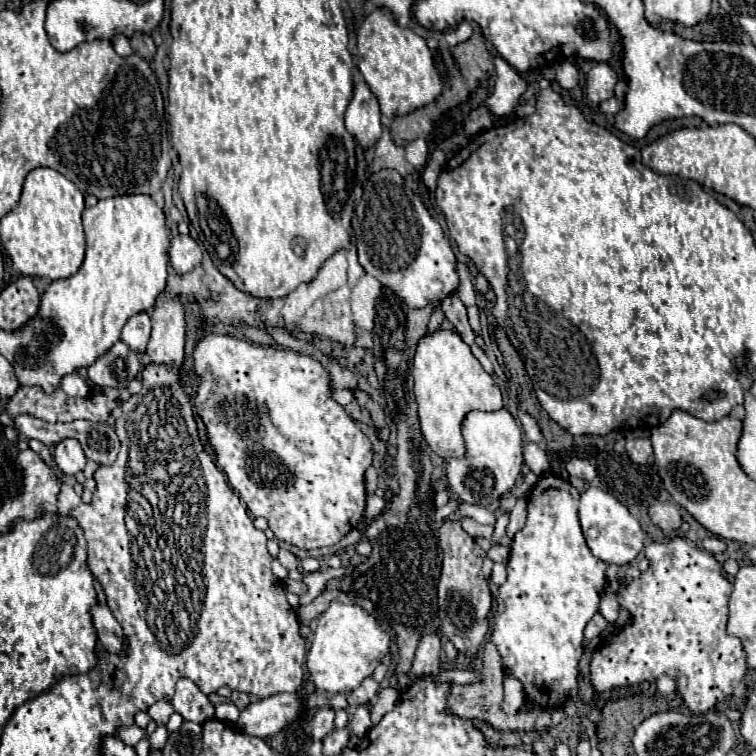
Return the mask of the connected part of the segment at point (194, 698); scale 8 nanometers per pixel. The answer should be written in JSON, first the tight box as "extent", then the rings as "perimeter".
{"extent":[171,678,215,724],"perimeter":[[[181,678],[177,682],[177,690],[171,704],[183,716],[183,720],[193,720],[203,724],[215,716],[215,706],[189,678]]]}

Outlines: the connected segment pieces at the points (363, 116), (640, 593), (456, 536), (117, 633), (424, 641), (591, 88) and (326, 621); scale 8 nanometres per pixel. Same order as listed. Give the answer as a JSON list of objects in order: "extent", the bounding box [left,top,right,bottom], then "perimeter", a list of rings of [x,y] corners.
[{"extent":[345,80,381,146],"perimeter":[[[359,80],[355,84],[355,96],[345,112],[345,128],[355,136],[361,146],[373,146],[381,138],[381,112],[375,94]]]},{"extent":[589,536,747,712],"perimeter":[[[679,536],[647,544],[645,558],[649,560],[647,572],[643,572],[639,580],[627,584],[625,590],[617,592],[619,604],[631,612],[631,624],[613,634],[613,638],[609,638],[597,652],[593,652],[589,664],[589,680],[593,690],[607,692],[619,686],[641,684],[643,680],[655,682],[667,674],[677,680],[677,690],[691,712],[709,712],[727,696],[743,697],[745,686],[742,681],[747,674],[747,654],[741,640],[727,634],[727,604],[733,592],[733,584],[725,578],[721,562],[715,560],[715,556],[707,550],[701,550],[693,542]]]},{"extent":[437,520,491,654],"perimeter":[[[445,520],[439,528],[439,542],[443,550],[441,578],[437,584],[439,592],[439,620],[441,632],[453,642],[461,654],[475,654],[489,634],[489,610],[491,610],[491,590],[481,572],[481,562],[485,552],[475,540],[461,528],[459,522]]]},{"extent":[91,606,125,654],"perimeter":[[[95,606],[91,614],[93,614],[93,624],[97,628],[97,634],[99,634],[99,644],[111,654],[123,654],[125,650],[123,628],[113,618],[111,610],[107,606]]]},{"extent":[411,634,441,676],"perimeter":[[[438,634],[423,636],[415,652],[411,674],[415,674],[415,676],[423,676],[427,672],[437,674],[441,668],[441,660],[439,659],[441,650],[441,638]]]},{"extent":[585,64,617,104],"perimeter":[[[597,64],[595,68],[591,68],[587,72],[585,94],[593,104],[599,104],[599,102],[613,96],[615,84],[617,84],[617,74],[607,64]]]},{"extent":[307,602,389,694],"perimeter":[[[331,602],[319,616],[319,626],[313,634],[311,648],[307,652],[307,668],[317,690],[327,694],[349,694],[367,676],[373,674],[377,664],[389,654],[389,636],[379,628],[377,620],[359,606]]]}]

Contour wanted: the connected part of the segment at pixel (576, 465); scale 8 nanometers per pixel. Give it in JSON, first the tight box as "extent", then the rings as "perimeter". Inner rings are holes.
{"extent":[565,458,597,482],"perimeter":[[[571,458],[571,460],[565,464],[565,468],[567,468],[567,472],[569,472],[571,476],[577,476],[577,478],[581,478],[581,480],[585,480],[585,482],[591,482],[591,480],[597,476],[595,468],[593,468],[587,460]]]}

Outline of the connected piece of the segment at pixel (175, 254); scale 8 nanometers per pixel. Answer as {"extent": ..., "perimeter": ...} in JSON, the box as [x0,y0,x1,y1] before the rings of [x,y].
{"extent":[169,236,201,274],"perimeter":[[[173,236],[171,248],[169,248],[169,260],[177,274],[187,274],[195,266],[201,264],[201,248],[195,244],[191,236]]]}

